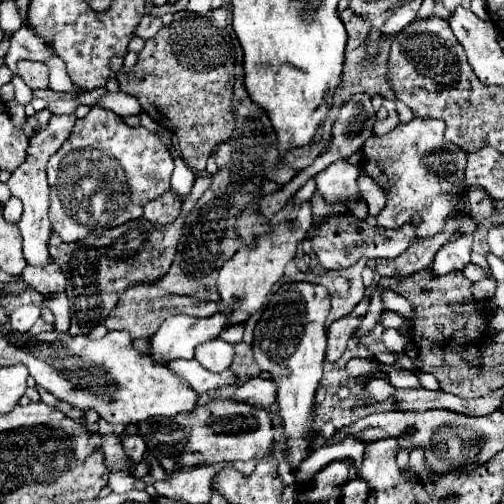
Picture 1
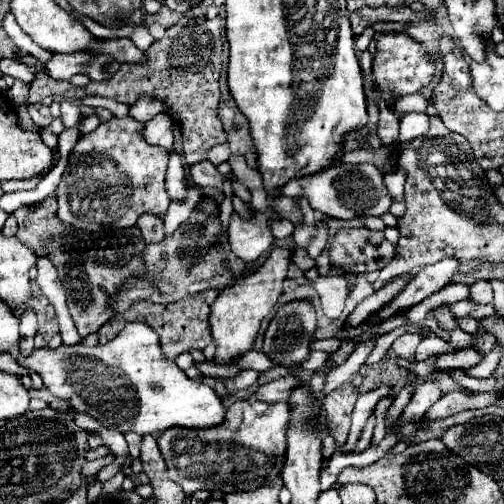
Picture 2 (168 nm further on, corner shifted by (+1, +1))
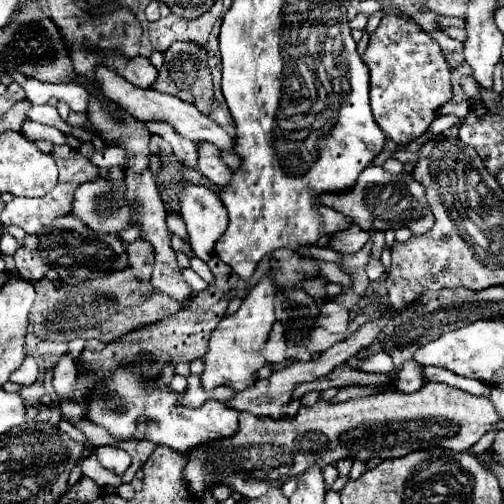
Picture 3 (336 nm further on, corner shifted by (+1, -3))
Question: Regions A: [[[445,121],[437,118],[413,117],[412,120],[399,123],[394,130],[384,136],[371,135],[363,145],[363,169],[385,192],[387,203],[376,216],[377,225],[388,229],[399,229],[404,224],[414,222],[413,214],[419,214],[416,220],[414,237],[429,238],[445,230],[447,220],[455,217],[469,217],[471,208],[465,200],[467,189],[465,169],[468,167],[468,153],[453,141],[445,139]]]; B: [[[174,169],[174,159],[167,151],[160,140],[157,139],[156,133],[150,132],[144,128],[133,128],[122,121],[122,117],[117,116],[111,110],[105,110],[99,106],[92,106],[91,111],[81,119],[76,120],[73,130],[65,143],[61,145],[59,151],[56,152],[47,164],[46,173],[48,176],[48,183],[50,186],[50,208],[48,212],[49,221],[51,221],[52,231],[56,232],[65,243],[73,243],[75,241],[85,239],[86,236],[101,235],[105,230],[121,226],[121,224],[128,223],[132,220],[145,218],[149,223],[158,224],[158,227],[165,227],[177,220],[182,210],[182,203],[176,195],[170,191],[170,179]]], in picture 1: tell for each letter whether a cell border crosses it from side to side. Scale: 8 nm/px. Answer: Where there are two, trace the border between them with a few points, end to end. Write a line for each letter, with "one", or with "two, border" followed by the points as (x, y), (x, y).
A: one
B: two, border (169, 191), (151, 200), (143, 208), (142, 216)

